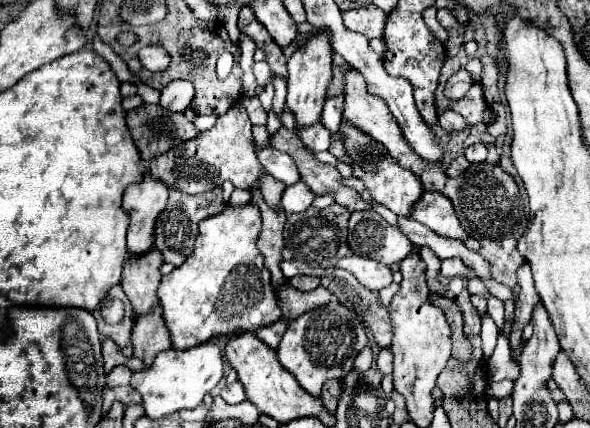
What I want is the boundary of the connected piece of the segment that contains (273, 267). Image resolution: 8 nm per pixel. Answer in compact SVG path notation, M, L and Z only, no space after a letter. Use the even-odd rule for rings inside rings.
M253 189L253 199L251 203L255 203L259 209L261 209L261 217L263 217L263 227L261 227L261 233L259 233L259 239L257 239L257 245L259 245L259 251L261 255L265 257L265 267L269 269L271 273L271 285L273 289L281 289L287 279L285 275L281 273L281 267L279 263L283 261L283 225L285 225L285 213L283 211L275 211L275 209L269 209L261 197L261 191L259 189Z

